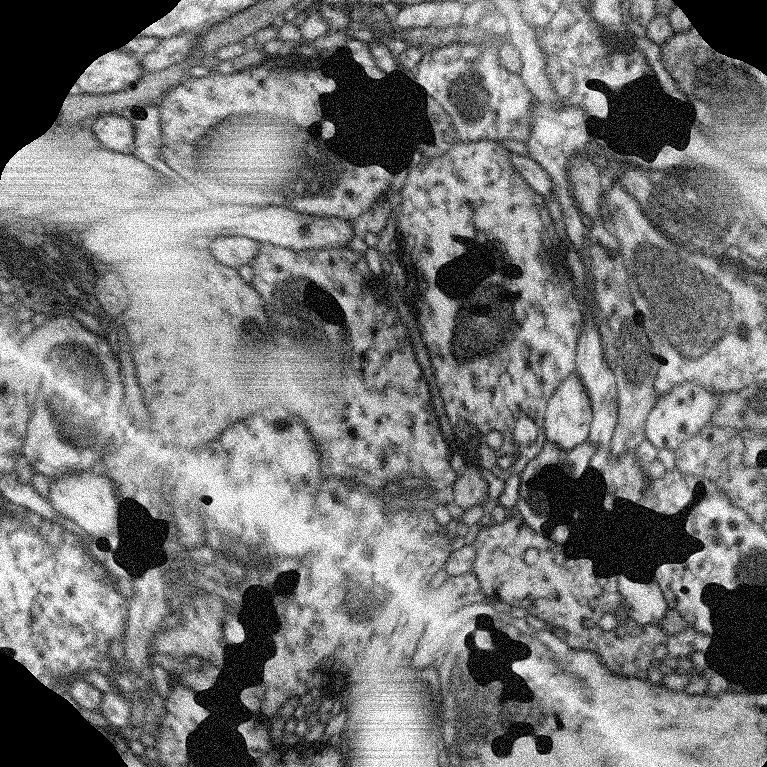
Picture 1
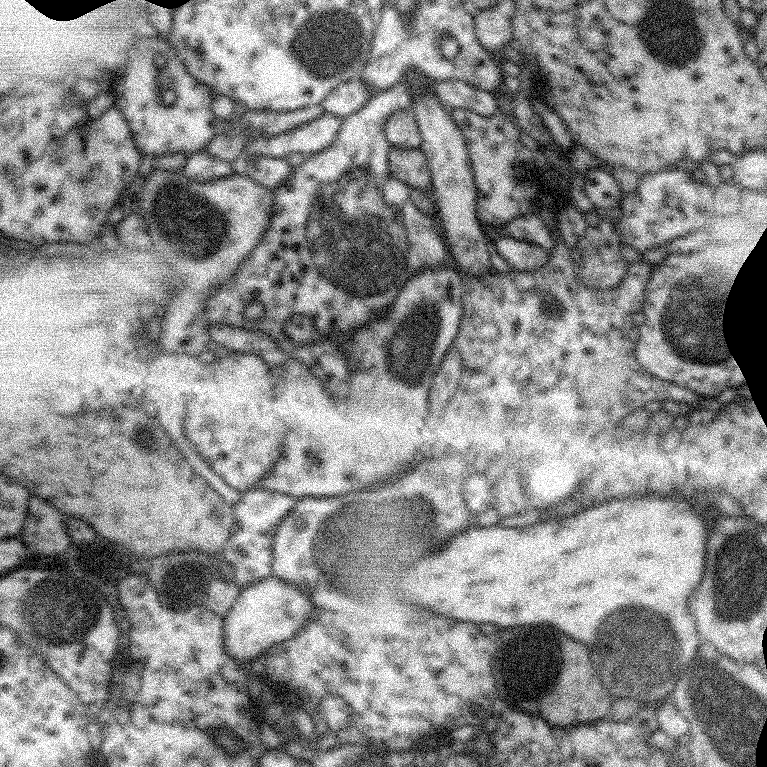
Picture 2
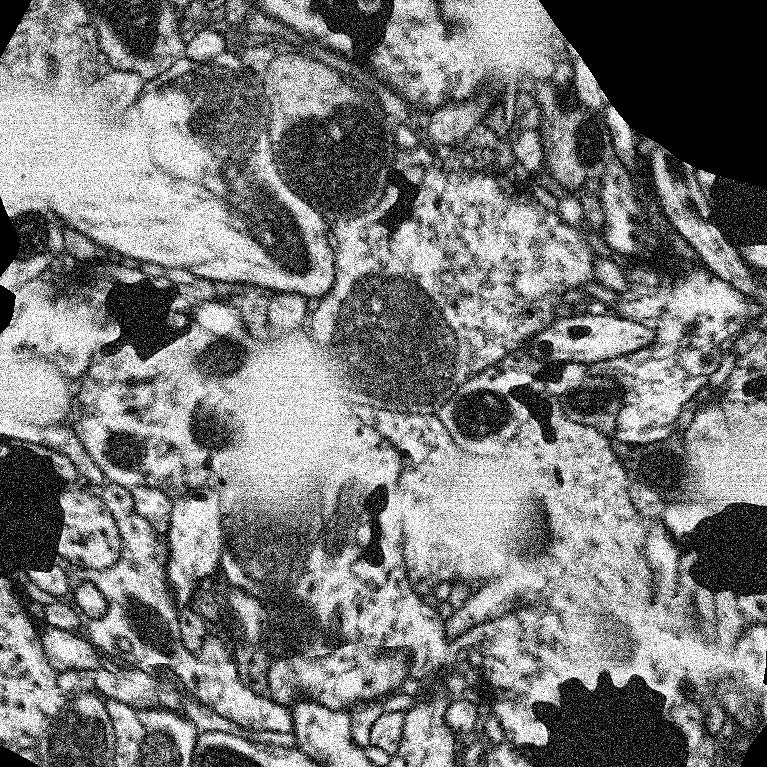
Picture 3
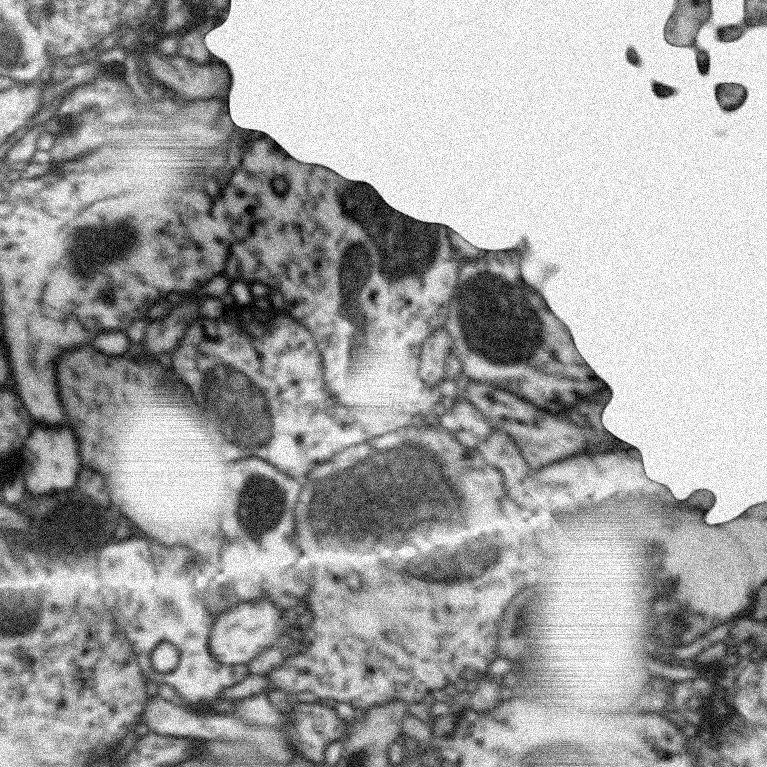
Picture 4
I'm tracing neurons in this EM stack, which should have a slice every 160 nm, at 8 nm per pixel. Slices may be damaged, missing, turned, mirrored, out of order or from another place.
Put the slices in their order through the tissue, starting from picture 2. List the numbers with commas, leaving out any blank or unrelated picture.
2, 3, 4, 1

